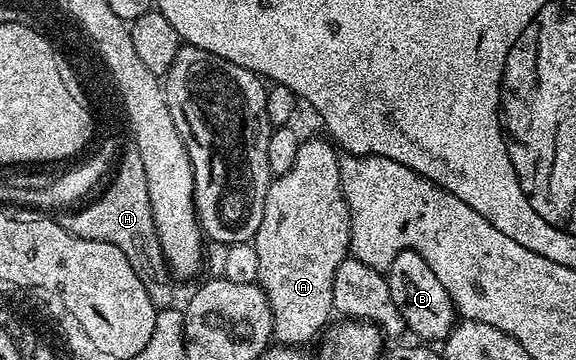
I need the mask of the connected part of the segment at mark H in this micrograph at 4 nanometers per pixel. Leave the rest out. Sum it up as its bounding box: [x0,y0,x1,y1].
[58,147,177,311]

